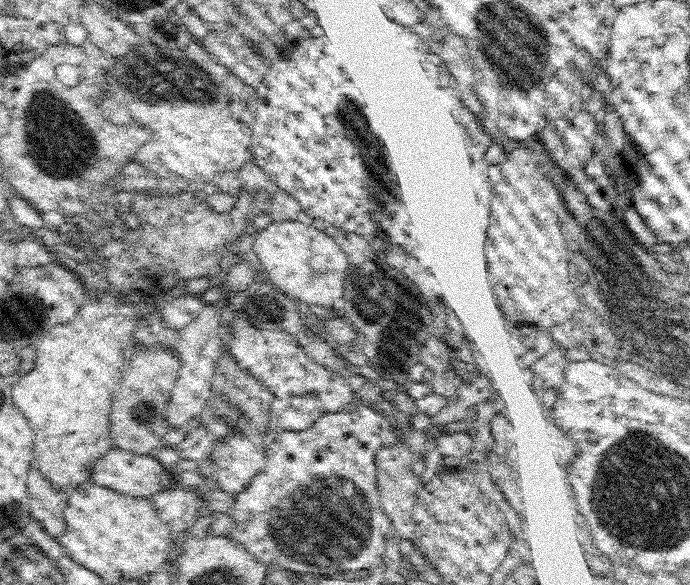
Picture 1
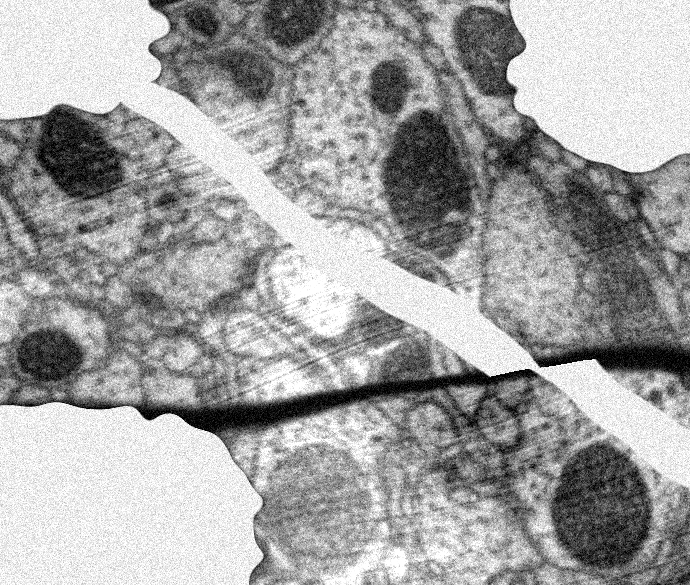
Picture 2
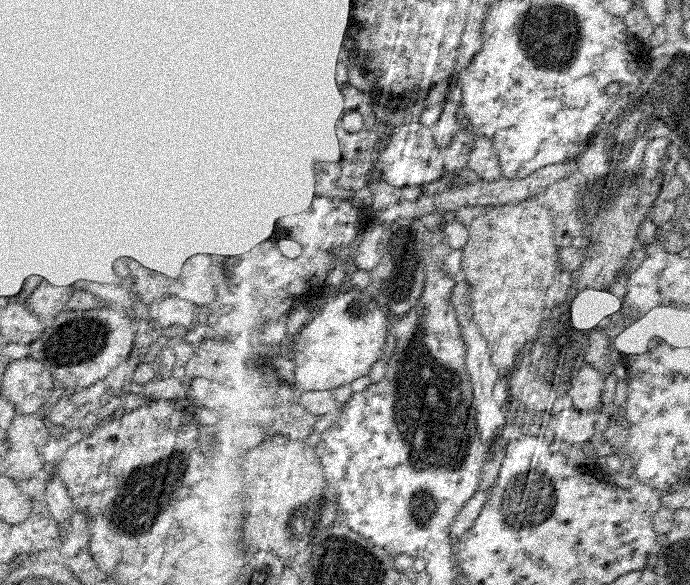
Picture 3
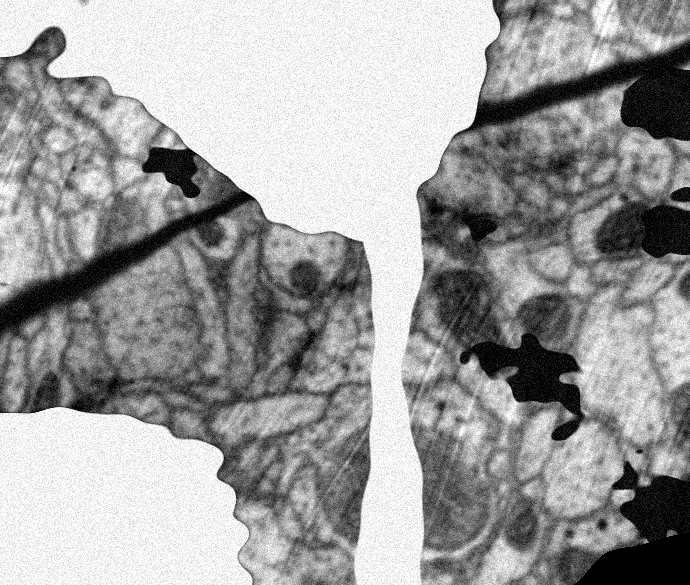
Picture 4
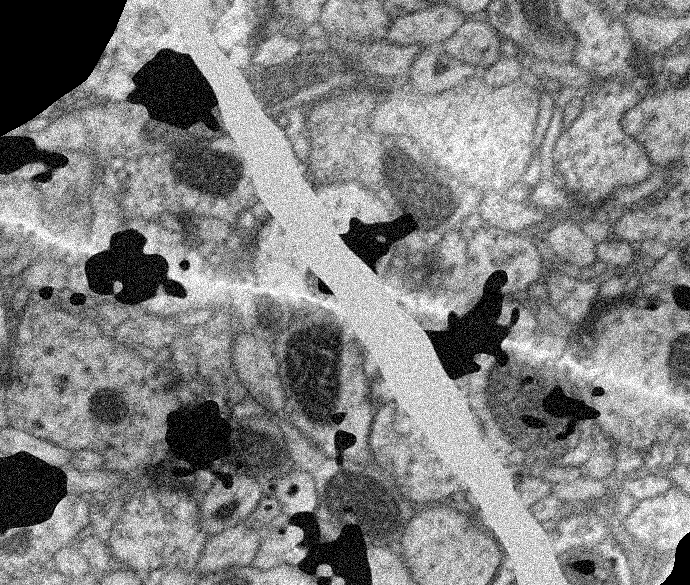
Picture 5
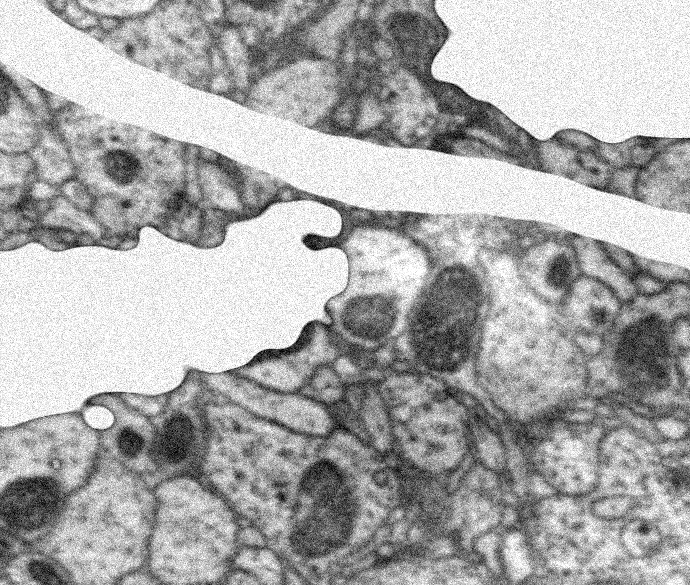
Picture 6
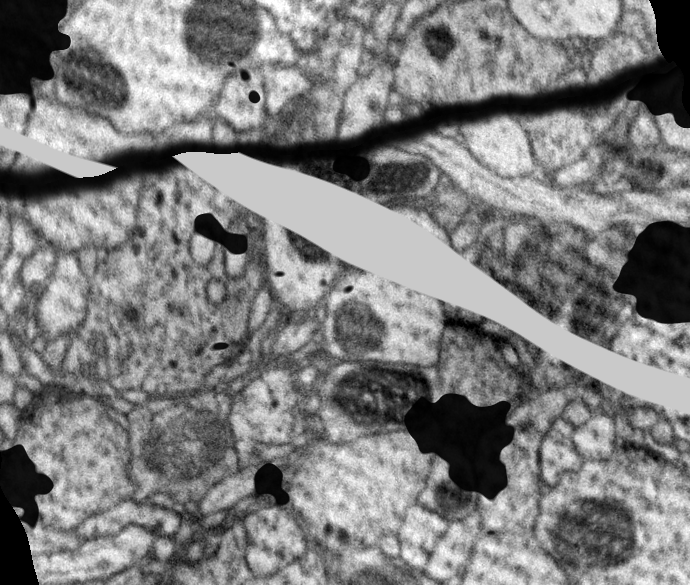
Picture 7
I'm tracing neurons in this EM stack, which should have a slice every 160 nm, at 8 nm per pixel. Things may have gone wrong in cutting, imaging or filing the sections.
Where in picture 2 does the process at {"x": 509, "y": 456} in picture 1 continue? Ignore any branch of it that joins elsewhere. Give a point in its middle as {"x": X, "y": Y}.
{"x": 499, "y": 425}

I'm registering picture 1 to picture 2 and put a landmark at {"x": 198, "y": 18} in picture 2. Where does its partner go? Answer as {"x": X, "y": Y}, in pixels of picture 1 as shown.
{"x": 165, "y": 39}

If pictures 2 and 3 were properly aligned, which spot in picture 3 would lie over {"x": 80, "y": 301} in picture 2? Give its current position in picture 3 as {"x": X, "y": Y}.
{"x": 105, "y": 381}

